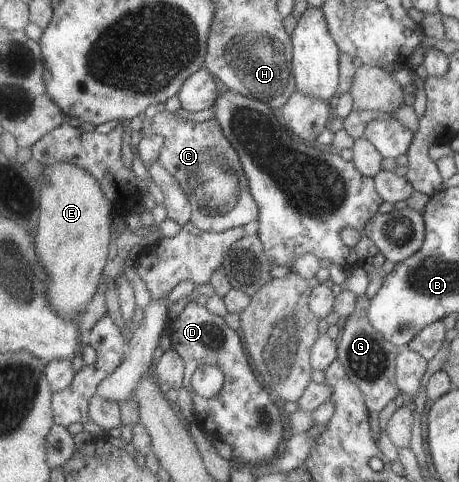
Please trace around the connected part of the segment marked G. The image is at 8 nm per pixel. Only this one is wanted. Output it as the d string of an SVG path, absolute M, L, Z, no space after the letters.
M364 294L355 296L353 310L339 323L337 360L346 372L346 377L361 391L366 409L379 412L399 393L395 384L395 357L402 351L402 347L386 341L379 331L370 325L367 318L368 306L368 297Z

